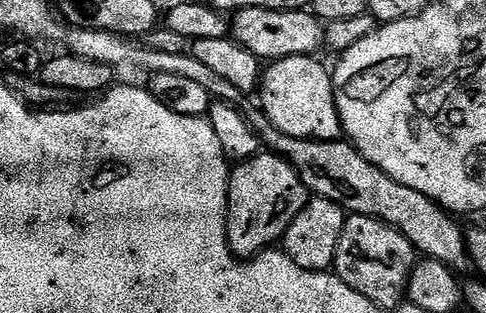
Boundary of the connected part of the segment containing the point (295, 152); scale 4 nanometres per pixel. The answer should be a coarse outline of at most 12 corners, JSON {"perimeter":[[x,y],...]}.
{"perimeter":[[261,107],[261,143],[314,196],[399,228],[423,257],[468,264],[466,232],[353,144],[292,138]]}

